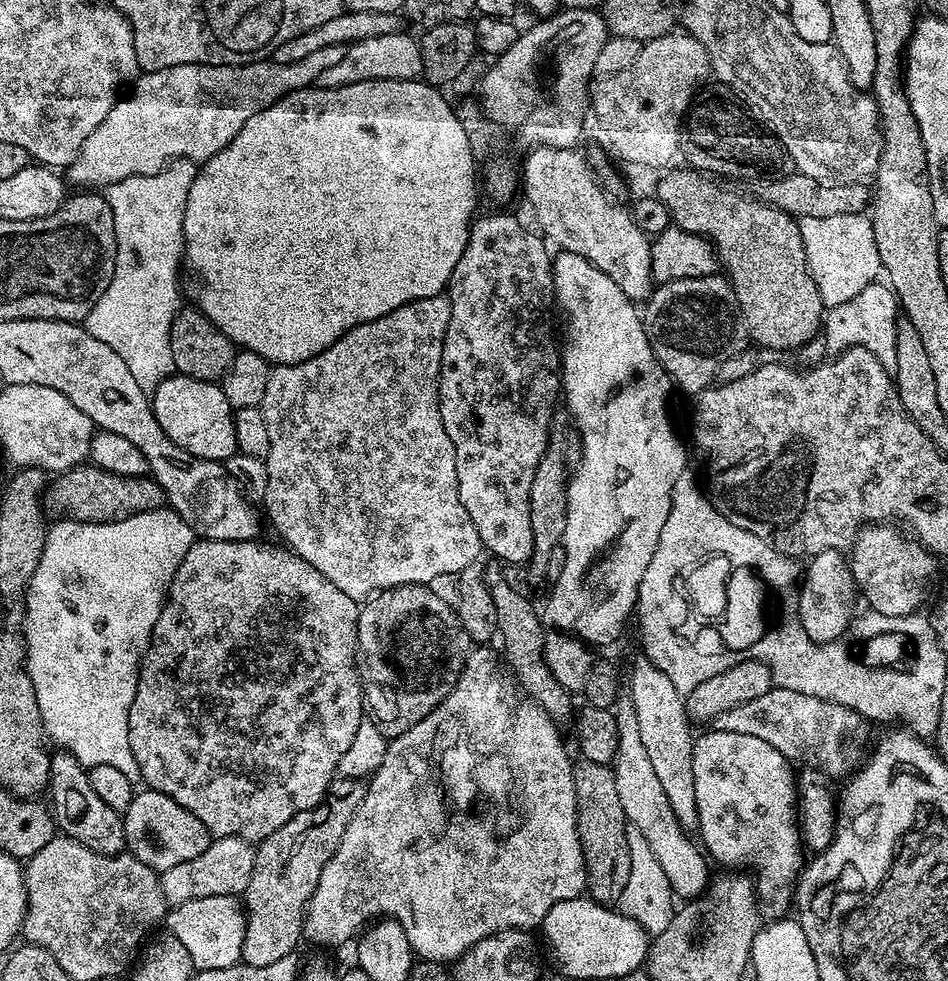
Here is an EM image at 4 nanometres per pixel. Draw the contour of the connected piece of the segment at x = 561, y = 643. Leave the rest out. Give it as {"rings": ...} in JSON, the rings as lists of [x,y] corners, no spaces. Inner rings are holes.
{"rings":[[[557,251],[552,256],[552,287],[554,289],[554,304],[564,315],[564,340],[562,336],[562,351],[560,352],[560,374],[562,377],[562,404],[568,407],[572,420],[576,423],[576,432],[580,435],[580,465],[575,465],[568,481],[568,505],[566,506],[566,534],[564,535],[564,565],[562,574],[551,585],[552,593],[548,596],[544,608],[542,604],[542,619],[544,621],[544,661],[550,666],[550,674],[569,694],[576,694],[583,689],[586,682],[586,674],[594,663],[592,656],[592,644],[599,640],[612,640],[620,632],[620,626],[624,619],[633,613],[638,598],[638,590],[642,582],[642,574],[646,574],[646,566],[650,566],[650,558],[658,546],[658,538],[662,534],[662,526],[666,526],[666,518],[670,514],[672,505],[672,491],[674,482],[685,475],[684,448],[676,437],[676,428],[672,425],[672,416],[668,413],[668,388],[670,381],[664,367],[654,358],[654,350],[650,350],[650,342],[646,338],[646,330],[641,313],[637,305],[622,289],[616,285],[611,278],[606,278],[598,266],[586,262],[578,254]]]}

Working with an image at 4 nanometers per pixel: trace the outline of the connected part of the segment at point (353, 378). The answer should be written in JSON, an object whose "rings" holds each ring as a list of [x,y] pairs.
{"rings":[[[447,295],[415,300],[406,306],[398,306],[398,310],[390,310],[390,314],[382,314],[382,318],[374,318],[374,322],[354,326],[342,334],[338,342],[322,350],[322,354],[306,362],[277,364],[268,374],[266,392],[259,407],[266,418],[266,430],[270,438],[266,457],[266,498],[262,502],[267,523],[269,520],[276,527],[277,534],[285,540],[281,541],[291,551],[310,562],[318,574],[330,578],[330,582],[334,582],[342,594],[350,594],[350,598],[357,602],[364,602],[385,588],[400,587],[403,584],[429,585],[438,575],[457,575],[466,566],[481,559],[482,545],[478,530],[474,530],[474,522],[470,522],[470,514],[466,514],[466,506],[462,506],[462,498],[458,494],[454,442],[450,442],[450,434],[446,434],[446,426],[442,426],[440,413],[440,363],[451,313],[452,303],[448,301]]]}

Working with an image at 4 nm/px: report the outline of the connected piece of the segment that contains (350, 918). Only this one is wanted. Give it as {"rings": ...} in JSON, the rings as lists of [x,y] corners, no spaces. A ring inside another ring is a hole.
{"rings":[[[488,646],[473,647],[450,694],[446,694],[446,698],[442,698],[442,702],[438,702],[436,709],[426,714],[426,718],[414,722],[414,726],[410,726],[406,734],[389,739],[382,766],[378,766],[367,781],[364,801],[358,805],[355,814],[350,818],[342,834],[342,842],[338,842],[338,850],[334,850],[330,862],[326,862],[322,878],[318,878],[318,886],[308,900],[308,910],[304,913],[305,941],[313,940],[316,944],[344,944],[348,939],[351,941],[359,937],[367,925],[387,918],[398,921],[402,930],[406,930],[406,938],[412,951],[421,961],[433,960],[435,963],[447,965],[459,959],[476,943],[494,935],[496,931],[507,928],[539,929],[550,906],[585,895],[588,875],[576,829],[576,795],[572,777],[574,760],[568,757],[568,752],[564,749],[564,740],[556,729],[559,728],[557,721],[539,704],[522,698],[501,657],[496,657],[490,649]]]}

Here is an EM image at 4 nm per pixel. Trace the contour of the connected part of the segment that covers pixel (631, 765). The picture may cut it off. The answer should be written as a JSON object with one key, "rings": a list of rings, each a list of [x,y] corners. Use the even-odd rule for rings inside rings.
{"rings":[[[617,703],[614,713],[617,720],[617,750],[610,767],[614,774],[614,786],[618,788],[618,802],[622,802],[625,821],[638,830],[642,844],[648,847],[647,855],[656,860],[658,866],[662,866],[667,887],[677,897],[703,896],[710,883],[709,861],[694,840],[692,845],[692,840],[688,837],[691,835],[680,825],[678,818],[674,818],[674,810],[670,810],[670,802],[666,802],[666,794],[658,783],[658,777],[654,775],[646,746],[642,746],[638,718],[631,703]]]}

